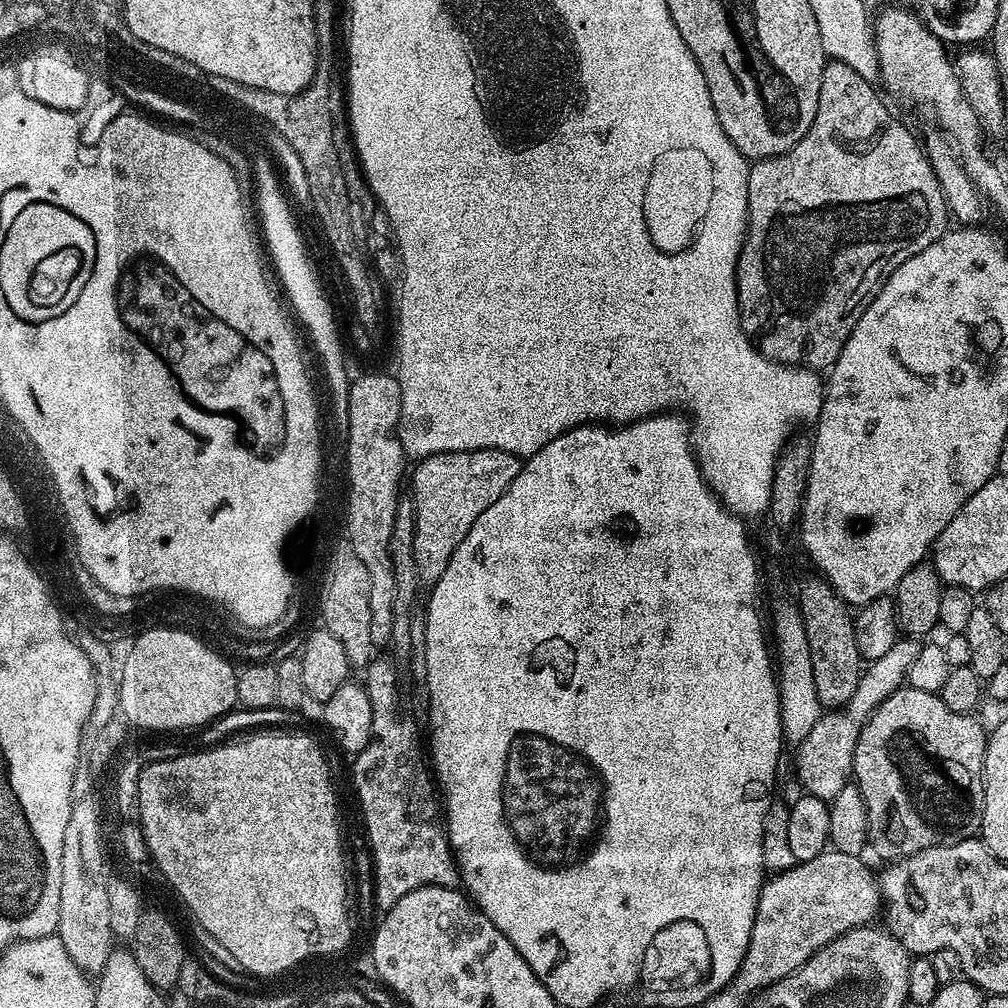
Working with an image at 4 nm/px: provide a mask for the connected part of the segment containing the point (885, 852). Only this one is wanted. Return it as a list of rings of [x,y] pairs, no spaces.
[[[907,686],[890,694],[874,710],[874,714],[866,722],[862,734],[858,738],[858,746],[854,746],[854,762],[852,774],[854,783],[866,802],[866,814],[868,815],[868,838],[871,847],[876,847],[878,855],[884,862],[895,862],[906,856],[913,856],[927,848],[933,848],[939,844],[947,844],[965,838],[972,838],[980,831],[980,815],[984,805],[984,759],[986,758],[986,746],[988,745],[988,732],[986,728],[976,721],[972,714],[958,714],[942,702],[942,698],[935,692],[926,690],[914,690]]]

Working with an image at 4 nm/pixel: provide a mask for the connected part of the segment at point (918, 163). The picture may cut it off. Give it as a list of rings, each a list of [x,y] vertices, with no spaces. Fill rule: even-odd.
[[[829,59],[822,70],[822,90],[818,94],[818,114],[810,130],[793,148],[777,156],[755,161],[748,170],[748,231],[744,237],[744,250],[736,263],[736,289],[738,290],[738,310],[742,330],[752,338],[756,349],[775,364],[800,366],[813,370],[828,370],[835,364],[842,346],[850,338],[858,318],[866,314],[866,306],[882,290],[882,286],[914,254],[926,250],[930,242],[942,238],[950,228],[948,204],[944,201],[938,178],[924,154],[921,141],[898,117],[880,101],[875,92],[873,81],[862,78],[858,72],[844,62]]]

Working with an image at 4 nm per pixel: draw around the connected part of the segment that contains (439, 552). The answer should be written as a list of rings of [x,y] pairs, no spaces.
[[[474,450],[473,452],[443,452],[427,456],[425,460],[419,461],[412,472],[412,492],[410,499],[416,504],[416,521],[414,522],[414,550],[412,561],[417,566],[419,579],[425,585],[431,586],[438,578],[442,578],[442,570],[446,570],[446,562],[458,550],[458,542],[466,538],[470,526],[478,522],[478,514],[486,510],[486,506],[494,506],[498,498],[518,478],[520,473],[521,457],[510,454],[506,450]]]

